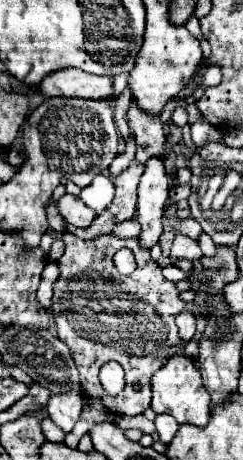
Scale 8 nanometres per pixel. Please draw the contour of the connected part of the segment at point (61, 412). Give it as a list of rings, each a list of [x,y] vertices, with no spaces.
[[[56,394],[50,398],[46,410],[48,410],[52,422],[68,434],[68,432],[72,432],[74,424],[80,418],[82,396],[80,394]]]

